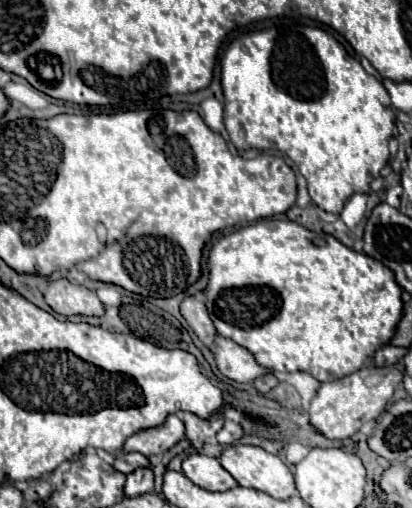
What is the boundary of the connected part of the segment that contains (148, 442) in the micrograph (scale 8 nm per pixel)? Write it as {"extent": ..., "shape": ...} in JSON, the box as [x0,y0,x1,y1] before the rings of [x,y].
{"extent":[124,414,184,458],"shape":[[[170,414],[162,426],[146,428],[138,434],[132,434],[124,444],[124,452],[140,452],[148,458],[156,456],[158,452],[164,452],[178,440],[182,440],[184,430],[184,422],[176,414]]]}

